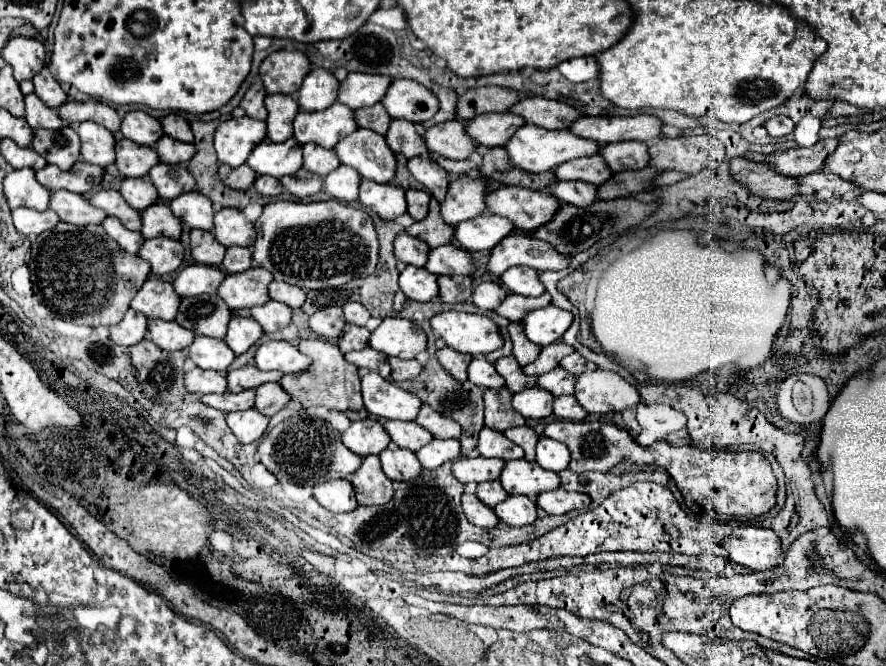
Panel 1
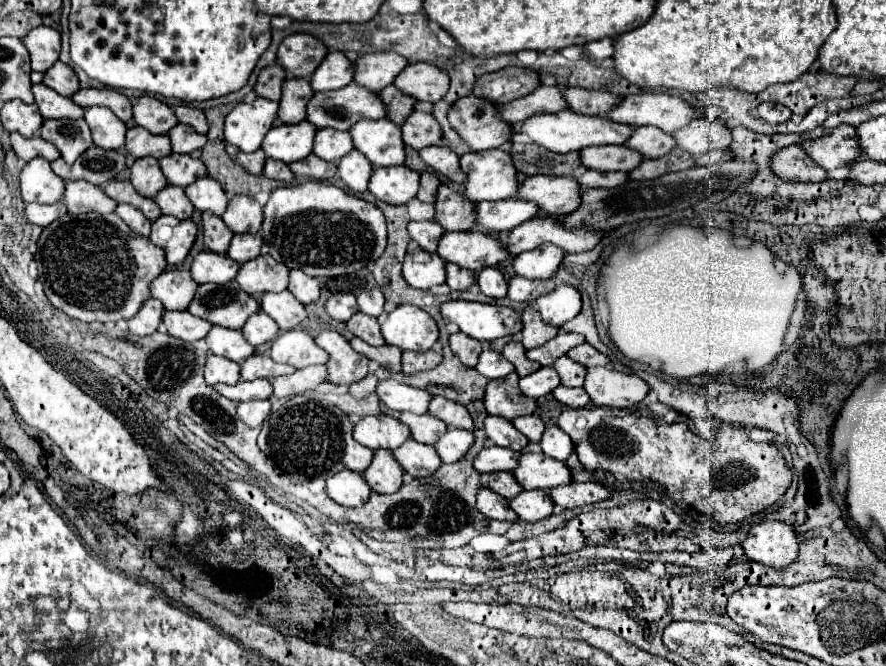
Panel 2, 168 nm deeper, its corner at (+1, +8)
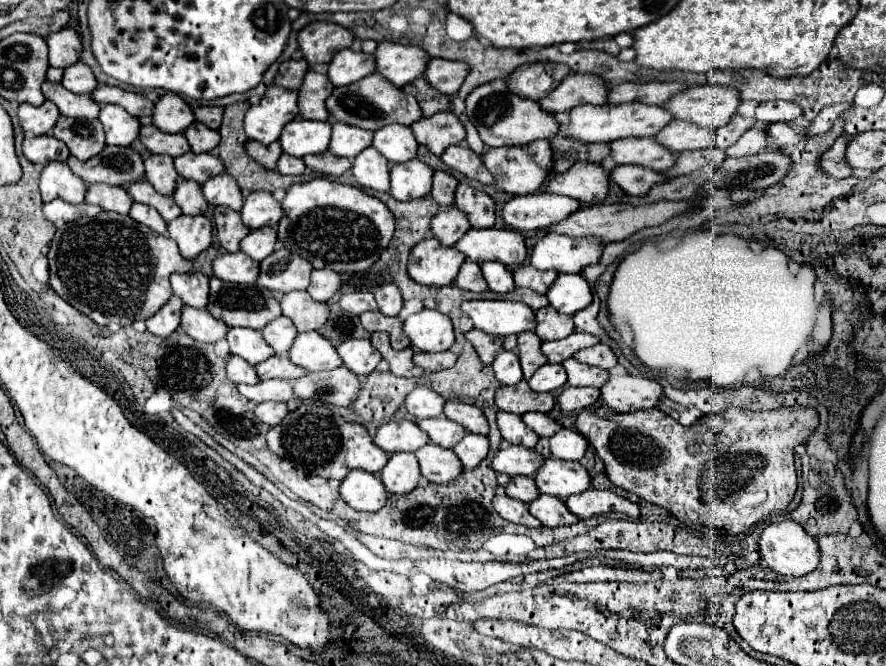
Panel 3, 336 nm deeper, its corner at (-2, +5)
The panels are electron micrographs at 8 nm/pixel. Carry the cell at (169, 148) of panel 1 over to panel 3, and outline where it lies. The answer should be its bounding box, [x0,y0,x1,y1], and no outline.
[185,123,221,153]

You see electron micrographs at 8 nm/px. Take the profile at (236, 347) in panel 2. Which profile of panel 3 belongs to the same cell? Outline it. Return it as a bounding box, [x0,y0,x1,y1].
[227,327,275,365]

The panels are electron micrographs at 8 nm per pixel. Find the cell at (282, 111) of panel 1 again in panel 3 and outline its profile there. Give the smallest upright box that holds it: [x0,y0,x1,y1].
[299,71,333,121]

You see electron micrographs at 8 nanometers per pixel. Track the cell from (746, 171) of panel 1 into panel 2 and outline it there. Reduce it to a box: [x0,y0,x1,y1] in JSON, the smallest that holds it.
[772,144,826,182]

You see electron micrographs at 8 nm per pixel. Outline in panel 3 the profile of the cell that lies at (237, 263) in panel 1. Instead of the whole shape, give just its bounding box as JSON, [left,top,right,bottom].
[241,227,277,261]

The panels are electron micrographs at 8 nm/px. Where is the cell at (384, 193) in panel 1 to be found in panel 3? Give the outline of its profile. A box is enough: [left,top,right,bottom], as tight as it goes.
[391,159,433,201]

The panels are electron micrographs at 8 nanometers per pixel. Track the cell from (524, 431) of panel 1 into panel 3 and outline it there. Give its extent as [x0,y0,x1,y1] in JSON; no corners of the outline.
[523,411,561,437]

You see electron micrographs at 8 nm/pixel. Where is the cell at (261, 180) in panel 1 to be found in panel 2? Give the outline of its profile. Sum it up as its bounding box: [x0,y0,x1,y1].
[262,160,294,182]

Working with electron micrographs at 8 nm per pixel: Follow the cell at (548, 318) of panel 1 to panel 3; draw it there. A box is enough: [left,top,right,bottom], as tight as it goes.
[547,273,593,313]

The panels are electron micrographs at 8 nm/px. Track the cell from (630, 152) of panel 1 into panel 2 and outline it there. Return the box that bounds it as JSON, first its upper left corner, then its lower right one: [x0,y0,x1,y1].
[624,126,674,158]

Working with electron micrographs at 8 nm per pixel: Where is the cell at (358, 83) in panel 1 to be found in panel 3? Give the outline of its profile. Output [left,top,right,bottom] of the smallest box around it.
[377,41,429,87]

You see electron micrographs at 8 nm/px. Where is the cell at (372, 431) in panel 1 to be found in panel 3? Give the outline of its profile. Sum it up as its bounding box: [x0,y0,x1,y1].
[373,419,429,453]

